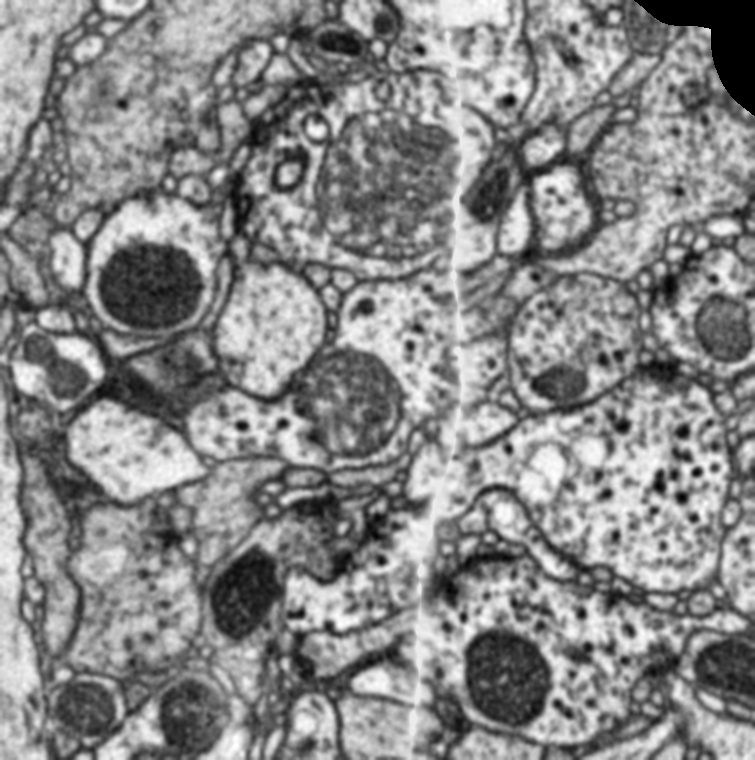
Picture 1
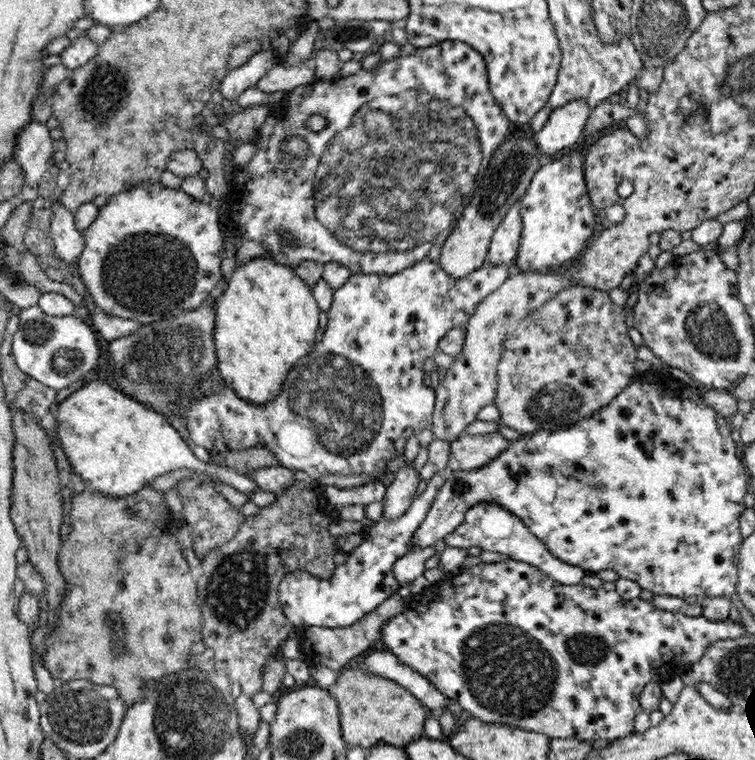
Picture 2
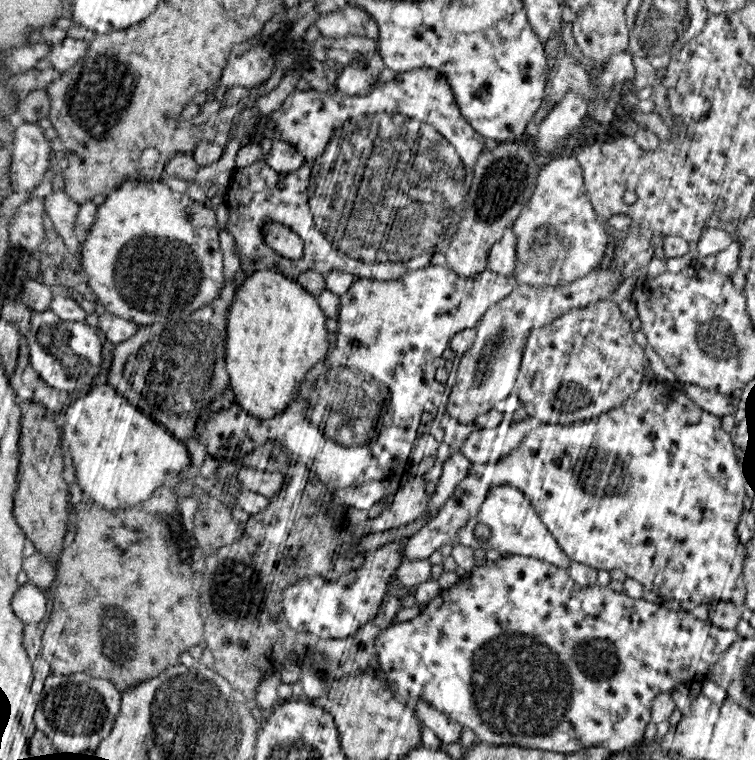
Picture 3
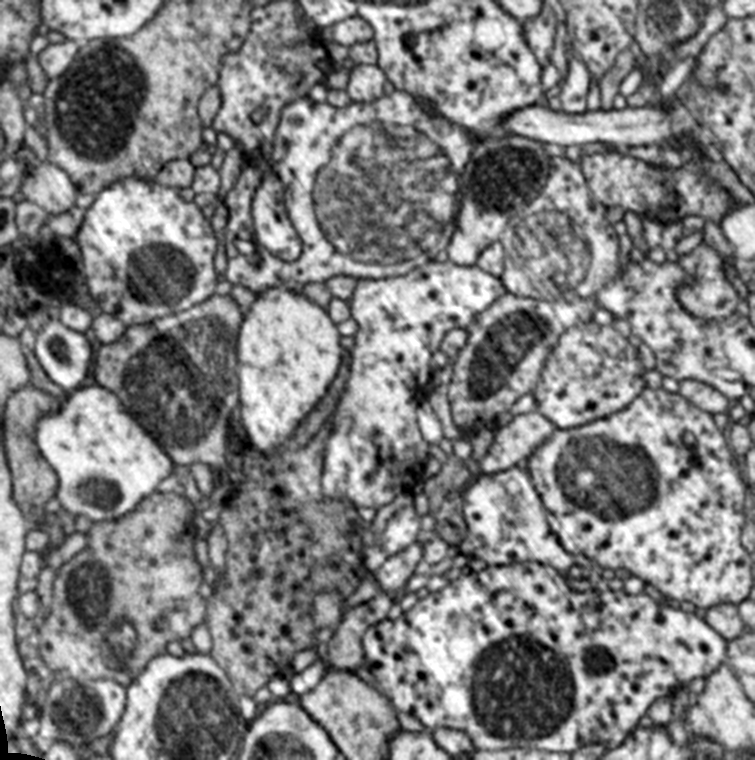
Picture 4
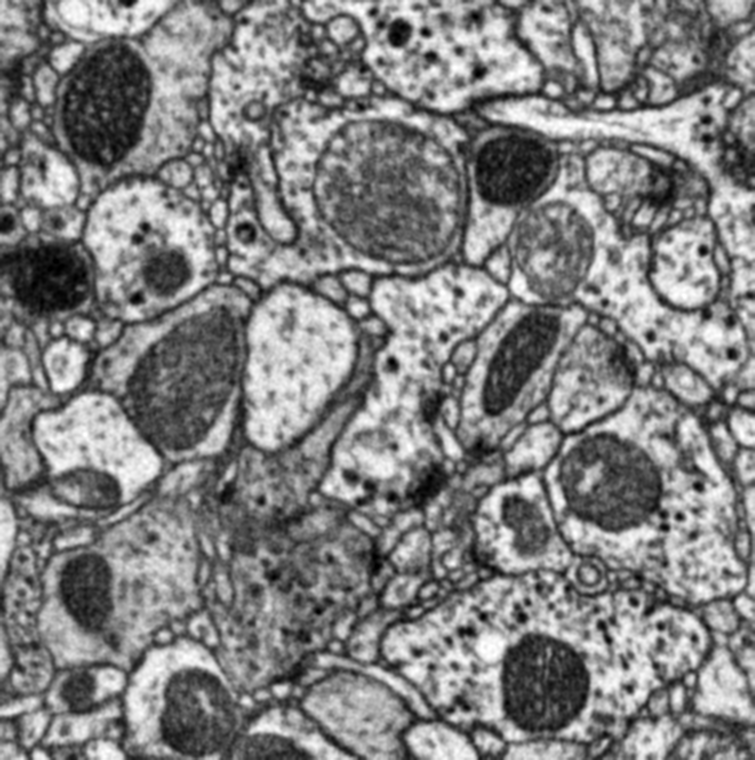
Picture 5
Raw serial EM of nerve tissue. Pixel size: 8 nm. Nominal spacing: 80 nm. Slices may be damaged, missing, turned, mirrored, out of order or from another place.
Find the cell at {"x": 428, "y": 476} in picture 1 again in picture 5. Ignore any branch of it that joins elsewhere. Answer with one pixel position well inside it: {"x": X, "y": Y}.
{"x": 413, "y": 554}

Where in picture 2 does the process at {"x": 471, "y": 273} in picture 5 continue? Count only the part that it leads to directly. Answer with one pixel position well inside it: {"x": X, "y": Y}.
{"x": 341, "y": 412}

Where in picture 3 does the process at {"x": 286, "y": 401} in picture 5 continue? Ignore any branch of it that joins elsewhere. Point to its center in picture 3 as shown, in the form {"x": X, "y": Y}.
{"x": 276, "y": 333}

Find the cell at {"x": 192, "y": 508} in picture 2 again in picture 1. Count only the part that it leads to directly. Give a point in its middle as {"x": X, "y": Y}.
{"x": 224, "y": 517}

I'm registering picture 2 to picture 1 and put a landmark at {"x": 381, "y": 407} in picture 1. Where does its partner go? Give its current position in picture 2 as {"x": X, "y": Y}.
{"x": 364, "y": 411}

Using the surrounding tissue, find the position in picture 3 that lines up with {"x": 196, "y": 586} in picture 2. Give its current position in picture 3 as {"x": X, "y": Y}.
{"x": 196, "y": 590}

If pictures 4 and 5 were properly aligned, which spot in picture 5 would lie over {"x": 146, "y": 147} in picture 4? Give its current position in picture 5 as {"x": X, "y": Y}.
{"x": 149, "y": 145}

